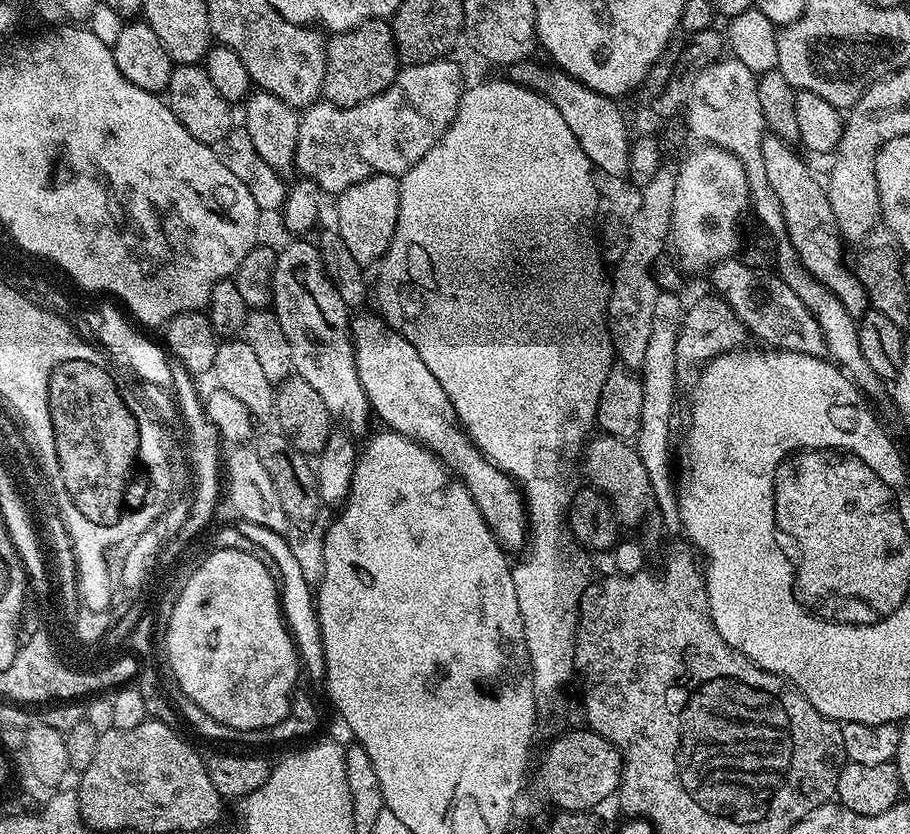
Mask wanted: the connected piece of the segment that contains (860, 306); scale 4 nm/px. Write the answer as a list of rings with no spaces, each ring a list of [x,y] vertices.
[[[765,135],[761,142],[763,165],[766,166],[767,181],[778,194],[785,219],[789,241],[799,254],[802,266],[818,280],[822,286],[833,292],[834,297],[845,307],[846,313],[859,318],[869,311],[868,295],[858,282],[855,271],[844,265],[843,248],[846,247],[838,222],[834,218],[834,210],[830,206],[830,198],[825,185],[816,181],[814,173],[808,169],[805,157],[795,152],[789,141],[781,136]]]

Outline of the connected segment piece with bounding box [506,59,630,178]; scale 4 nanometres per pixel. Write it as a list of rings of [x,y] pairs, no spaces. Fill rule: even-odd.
[[[526,59],[511,65],[506,72],[507,79],[513,84],[520,84],[532,92],[537,92],[539,96],[545,96],[556,107],[558,114],[566,118],[566,126],[570,126],[574,138],[578,138],[593,168],[601,168],[607,173],[627,177],[630,137],[628,138],[628,124],[624,121],[619,106],[616,105],[619,103],[613,97],[590,90],[558,67],[549,66],[547,63],[544,63],[545,65],[532,63],[531,59]]]

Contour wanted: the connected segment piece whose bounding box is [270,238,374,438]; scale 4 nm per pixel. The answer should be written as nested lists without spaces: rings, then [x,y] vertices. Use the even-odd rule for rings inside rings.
[[[308,238],[293,240],[296,240],[293,244],[286,245],[284,249],[281,247],[276,253],[276,265],[272,272],[271,311],[276,313],[286,334],[286,342],[290,342],[290,358],[295,375],[301,376],[315,389],[315,393],[326,404],[333,421],[338,422],[341,429],[347,430],[353,437],[363,437],[369,431],[368,419],[371,421],[374,413],[366,398],[366,390],[362,390],[362,384],[358,382],[356,363],[352,361],[350,309],[344,305],[338,290],[324,272],[319,247],[313,241],[311,244]]]

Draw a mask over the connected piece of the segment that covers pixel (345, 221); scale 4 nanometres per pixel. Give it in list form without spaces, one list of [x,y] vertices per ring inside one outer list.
[[[371,176],[362,182],[354,182],[346,190],[342,190],[335,197],[336,221],[334,227],[342,234],[342,242],[350,249],[354,262],[362,266],[375,265],[386,254],[390,242],[394,238],[394,230],[398,226],[398,206],[400,205],[400,181],[394,176]]]

